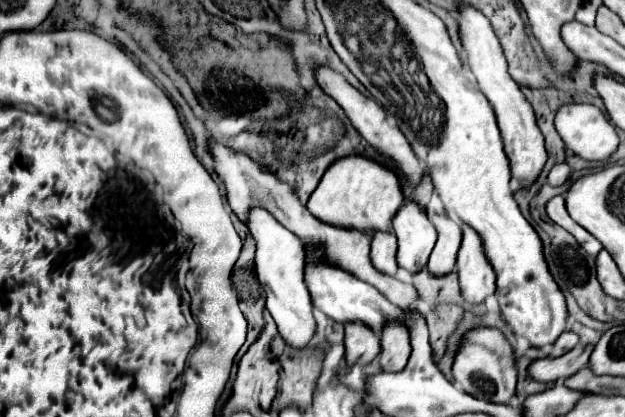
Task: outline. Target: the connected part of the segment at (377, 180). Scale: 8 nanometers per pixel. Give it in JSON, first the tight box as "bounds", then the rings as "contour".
{"bounds":[306,155,404,233],"contour":[[[346,155],[336,159],[326,169],[318,187],[312,191],[306,207],[324,223],[332,223],[338,227],[356,227],[364,233],[370,233],[388,231],[392,217],[402,203],[404,195],[400,189],[400,179],[390,167],[364,155]]]}

